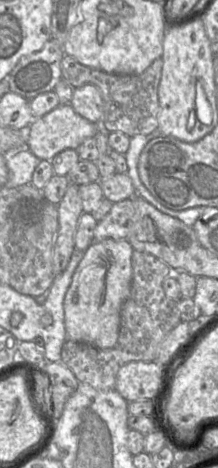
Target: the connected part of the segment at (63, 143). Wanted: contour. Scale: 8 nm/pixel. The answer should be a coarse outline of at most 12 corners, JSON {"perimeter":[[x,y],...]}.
{"perimeter":[[70,104],[30,124],[27,148],[51,161],[100,130]]}

